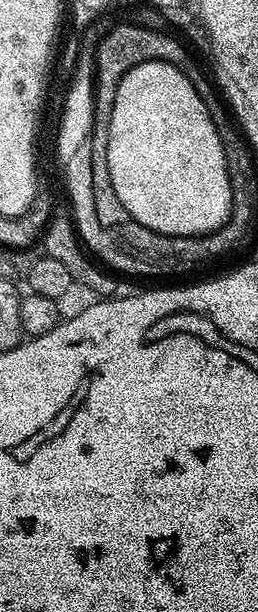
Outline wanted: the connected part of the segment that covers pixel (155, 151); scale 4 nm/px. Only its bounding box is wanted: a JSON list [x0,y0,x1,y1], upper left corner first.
[109,62,231,237]

